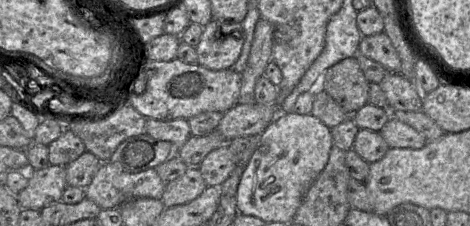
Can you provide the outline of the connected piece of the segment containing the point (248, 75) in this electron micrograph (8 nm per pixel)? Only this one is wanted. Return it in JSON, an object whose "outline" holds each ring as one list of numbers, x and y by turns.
{"outline":[[260,18,255,26,250,54,245,69,241,72,241,87,238,104,253,104,255,84,263,75,266,65,272,60,273,26]]}

